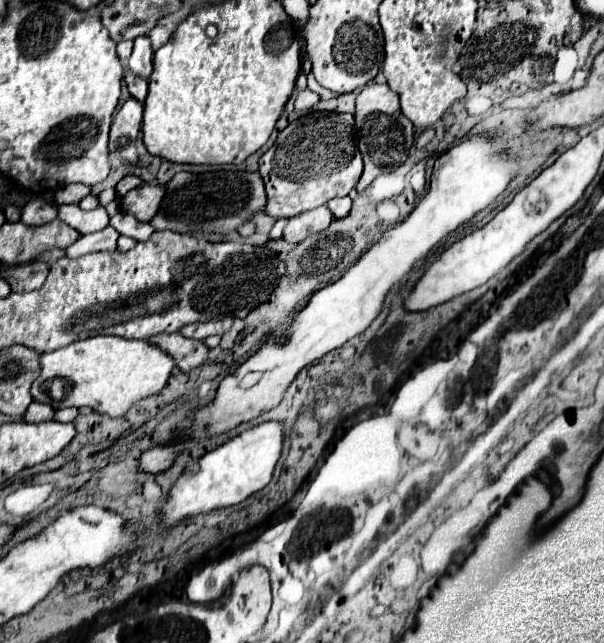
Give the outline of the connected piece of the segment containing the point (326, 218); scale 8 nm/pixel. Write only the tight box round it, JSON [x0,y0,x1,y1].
[282,205,332,243]

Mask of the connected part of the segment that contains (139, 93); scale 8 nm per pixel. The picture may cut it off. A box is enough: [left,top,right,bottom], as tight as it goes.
[126,73,148,103]

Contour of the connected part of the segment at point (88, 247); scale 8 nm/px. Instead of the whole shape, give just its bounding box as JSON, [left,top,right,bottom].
[66,225,120,257]

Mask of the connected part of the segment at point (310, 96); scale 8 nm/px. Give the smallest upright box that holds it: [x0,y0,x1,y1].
[294,89,320,111]

